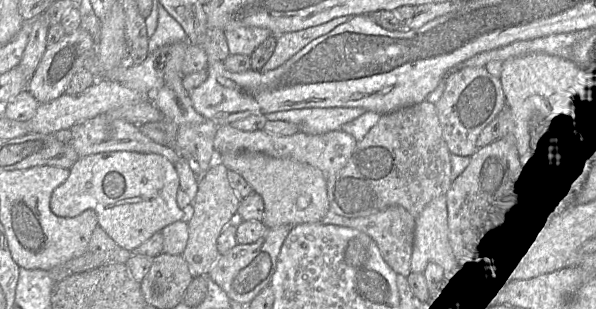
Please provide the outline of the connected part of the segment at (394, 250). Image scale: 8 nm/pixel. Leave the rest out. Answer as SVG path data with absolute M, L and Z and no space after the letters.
M393 206L369 216L350 218L344 226L369 235L395 273L406 277L410 272L415 220L404 207Z

